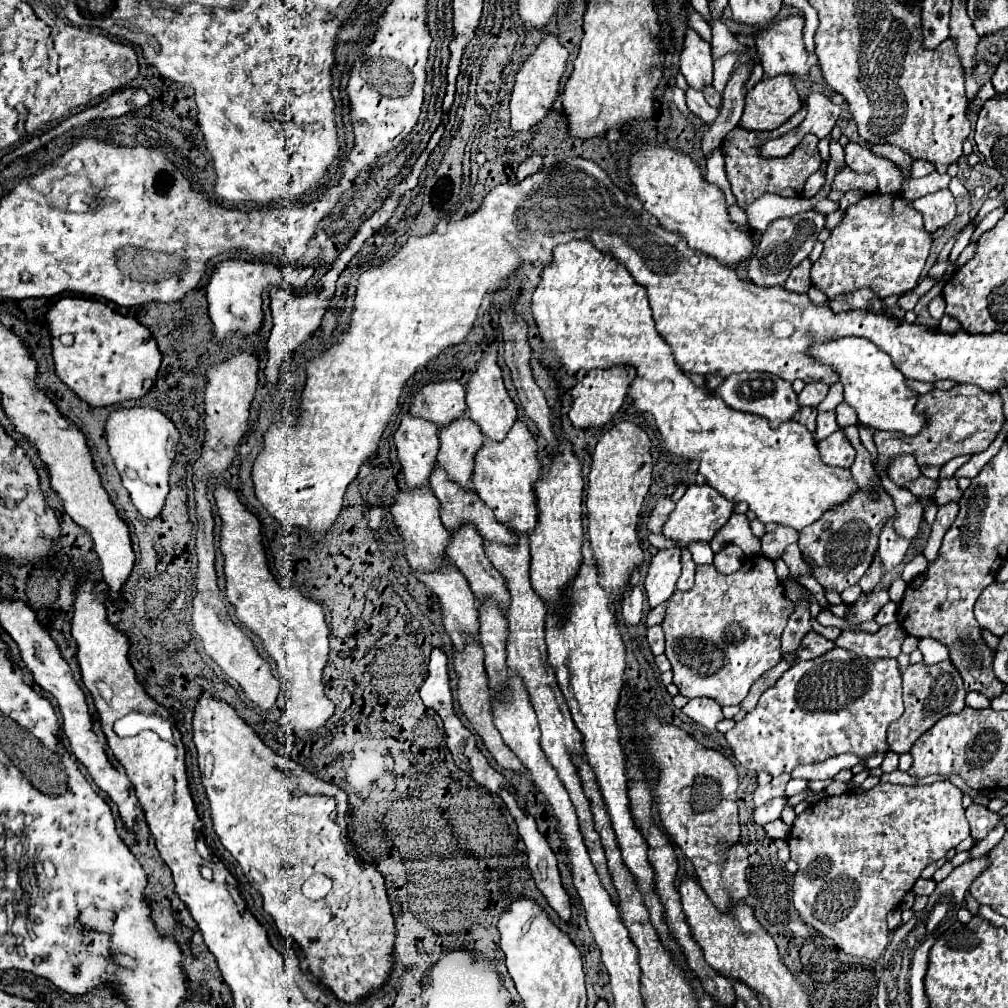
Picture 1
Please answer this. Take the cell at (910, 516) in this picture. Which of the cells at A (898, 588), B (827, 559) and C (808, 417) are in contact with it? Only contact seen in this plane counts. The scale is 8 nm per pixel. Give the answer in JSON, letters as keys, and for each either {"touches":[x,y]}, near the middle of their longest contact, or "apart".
{"A":"apart","B":{"touches":[889,494]},"C":"apart"}

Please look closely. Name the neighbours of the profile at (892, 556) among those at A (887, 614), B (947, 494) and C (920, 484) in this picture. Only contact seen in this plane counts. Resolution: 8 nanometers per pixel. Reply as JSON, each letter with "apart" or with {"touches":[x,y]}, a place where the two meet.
{"A":"apart","B":"apart","C":"apart"}

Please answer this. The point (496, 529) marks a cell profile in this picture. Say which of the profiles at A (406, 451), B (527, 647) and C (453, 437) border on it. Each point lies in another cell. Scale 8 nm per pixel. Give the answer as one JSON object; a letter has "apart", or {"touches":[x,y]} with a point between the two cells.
{"A":{"touches":[431,475]},"B":{"touches":[503,543]},"C":{"touches":[454,481]}}

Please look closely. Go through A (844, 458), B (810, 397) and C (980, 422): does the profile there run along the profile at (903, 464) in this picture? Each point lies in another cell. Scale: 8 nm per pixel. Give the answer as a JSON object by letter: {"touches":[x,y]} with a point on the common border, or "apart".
{"A":"apart","B":"apart","C":{"touches":[901,455]}}

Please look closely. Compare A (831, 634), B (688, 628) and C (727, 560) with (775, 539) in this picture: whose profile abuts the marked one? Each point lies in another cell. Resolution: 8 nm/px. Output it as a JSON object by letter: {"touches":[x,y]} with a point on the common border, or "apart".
{"A":"apart","B":{"touches":[766,556]},"C":"apart"}

